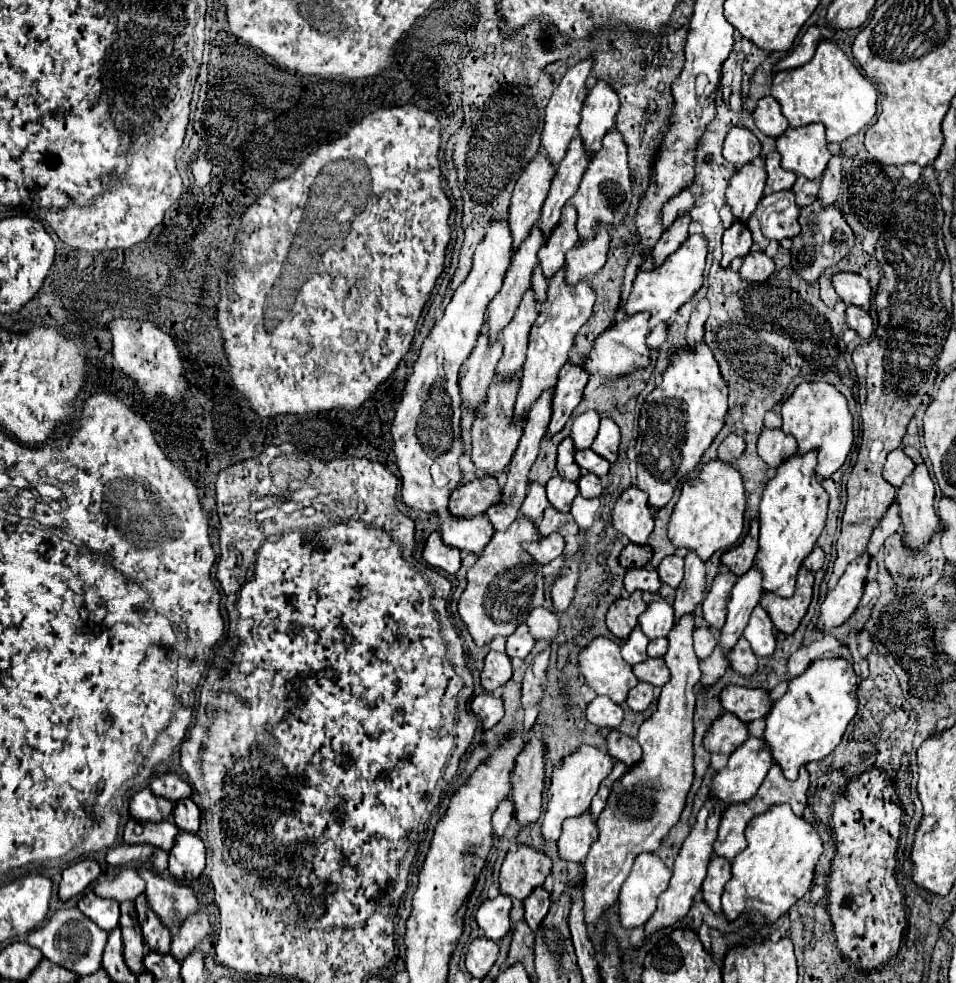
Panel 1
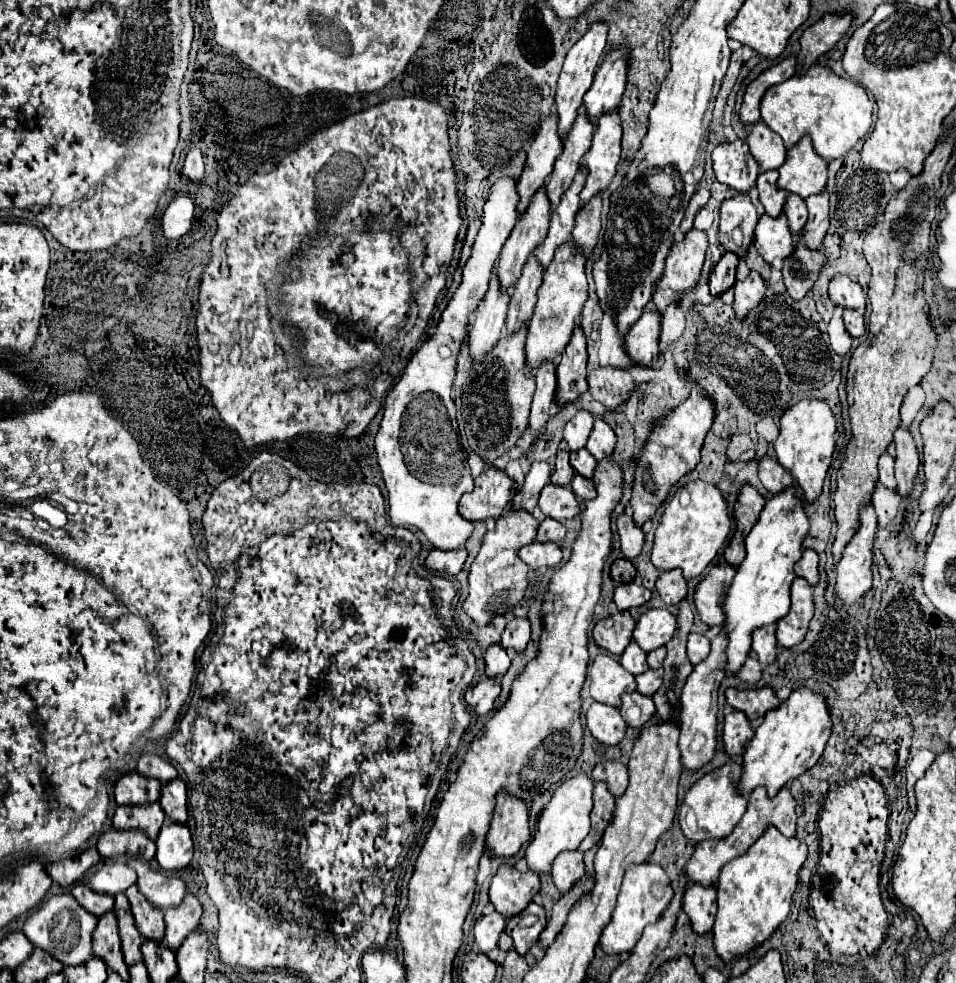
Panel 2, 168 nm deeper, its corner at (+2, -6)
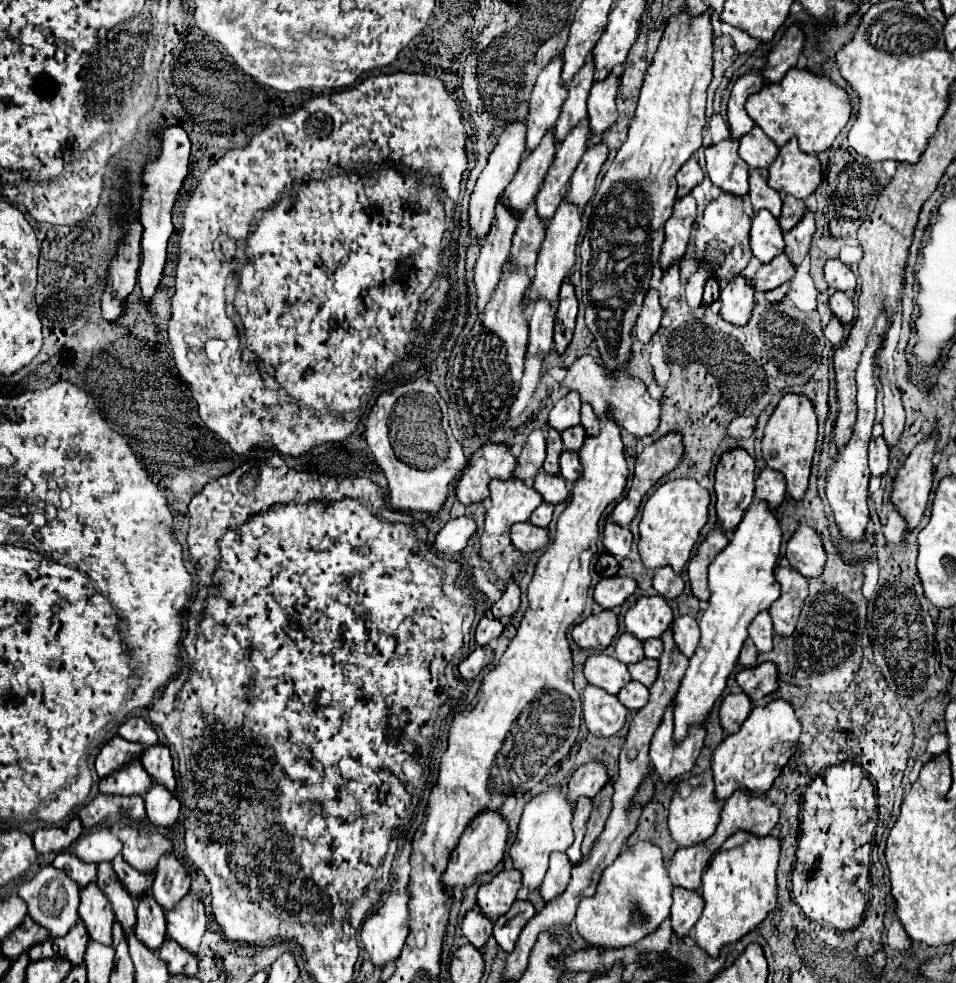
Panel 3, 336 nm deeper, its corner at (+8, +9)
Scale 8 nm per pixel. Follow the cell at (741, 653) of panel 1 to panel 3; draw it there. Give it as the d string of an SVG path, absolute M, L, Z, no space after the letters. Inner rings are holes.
M748 638L748 640L744 642L744 646L742 646L742 652L740 652L738 662L740 662L744 668L750 668L750 666L756 664L756 656L758 656L758 650L756 650L756 646L752 644L752 640Z

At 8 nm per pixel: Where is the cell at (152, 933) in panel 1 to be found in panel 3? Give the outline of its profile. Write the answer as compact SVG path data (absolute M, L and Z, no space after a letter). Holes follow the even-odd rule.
M116 856L116 860L112 862L114 872L118 874L120 882L126 886L126 890L130 892L130 896L140 898L144 894L148 894L148 890L152 888L152 880L154 874L142 874L138 870L134 870L122 856Z

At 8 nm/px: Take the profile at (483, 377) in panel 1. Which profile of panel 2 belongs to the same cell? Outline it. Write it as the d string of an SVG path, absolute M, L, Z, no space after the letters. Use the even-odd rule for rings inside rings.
M494 267L494 275L490 279L490 289L486 297L476 309L476 321L470 329L470 355L474 361L480 361L484 353L488 353L504 333L506 327L506 311L508 311L508 293L502 291L498 269Z

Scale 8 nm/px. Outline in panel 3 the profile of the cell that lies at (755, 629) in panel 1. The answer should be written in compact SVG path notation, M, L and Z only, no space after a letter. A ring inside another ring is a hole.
M764 610L764 612L760 612L760 614L752 620L752 624L750 624L748 632L750 632L750 638L752 638L752 642L756 644L758 652L770 652L770 650L772 650L774 628L772 628L770 614L768 614L766 610Z

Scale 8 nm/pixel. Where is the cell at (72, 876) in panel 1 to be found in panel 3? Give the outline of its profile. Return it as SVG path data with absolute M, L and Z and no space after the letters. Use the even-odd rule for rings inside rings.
M78 818L70 820L64 828L50 828L50 830L38 830L34 834L34 848L38 854L58 854L64 852L70 844L74 844L82 834L82 824Z

